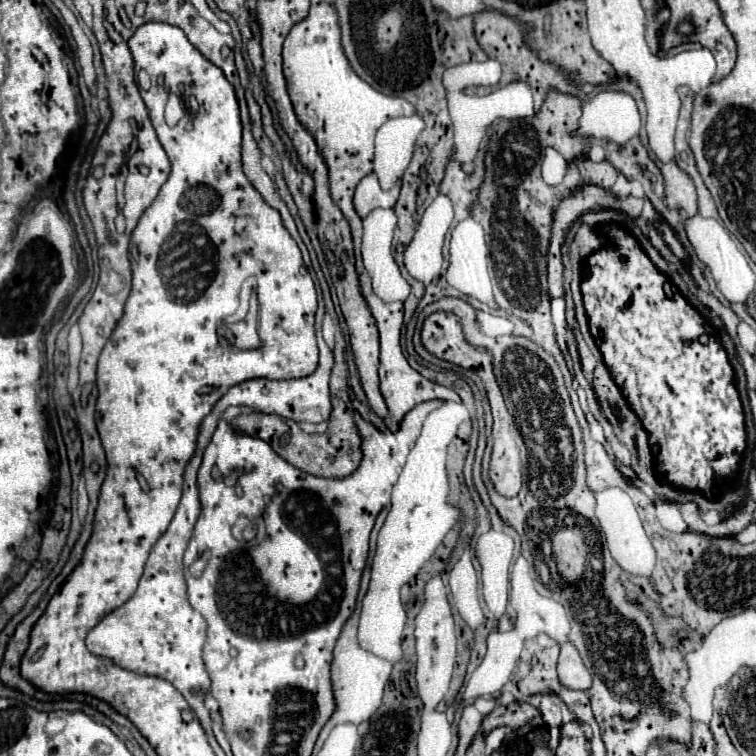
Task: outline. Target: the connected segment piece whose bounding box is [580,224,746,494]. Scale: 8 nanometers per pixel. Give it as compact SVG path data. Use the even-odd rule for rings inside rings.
M598 224L594 228L596 236L604 238L604 248L592 252L584 264L582 264L582 298L584 298L584 306L586 306L586 314L588 314L588 324L590 324L590 332L604 356L604 362L614 378L614 382L620 386L622 394L626 396L630 408L636 412L636 416L642 420L646 432L650 434L650 444L660 444L660 454L658 454L658 472L666 478L666 482L674 484L676 488L686 488L686 490L702 490L704 494L708 494L708 486L710 482L716 478L718 482L730 482L738 462L742 460L744 448L746 448L746 430L744 430L744 412L742 412L742 404L740 404L740 396L736 392L734 386L734 370L728 362L728 356L720 344L720 338L716 332L708 332L706 328L706 320L700 316L700 312L680 294L680 292L672 292L672 298L666 296L664 284L666 284L666 276L652 264L652 260L646 256L646 252L642 250L642 246L636 242L636 238L626 232L622 226L618 224Z

